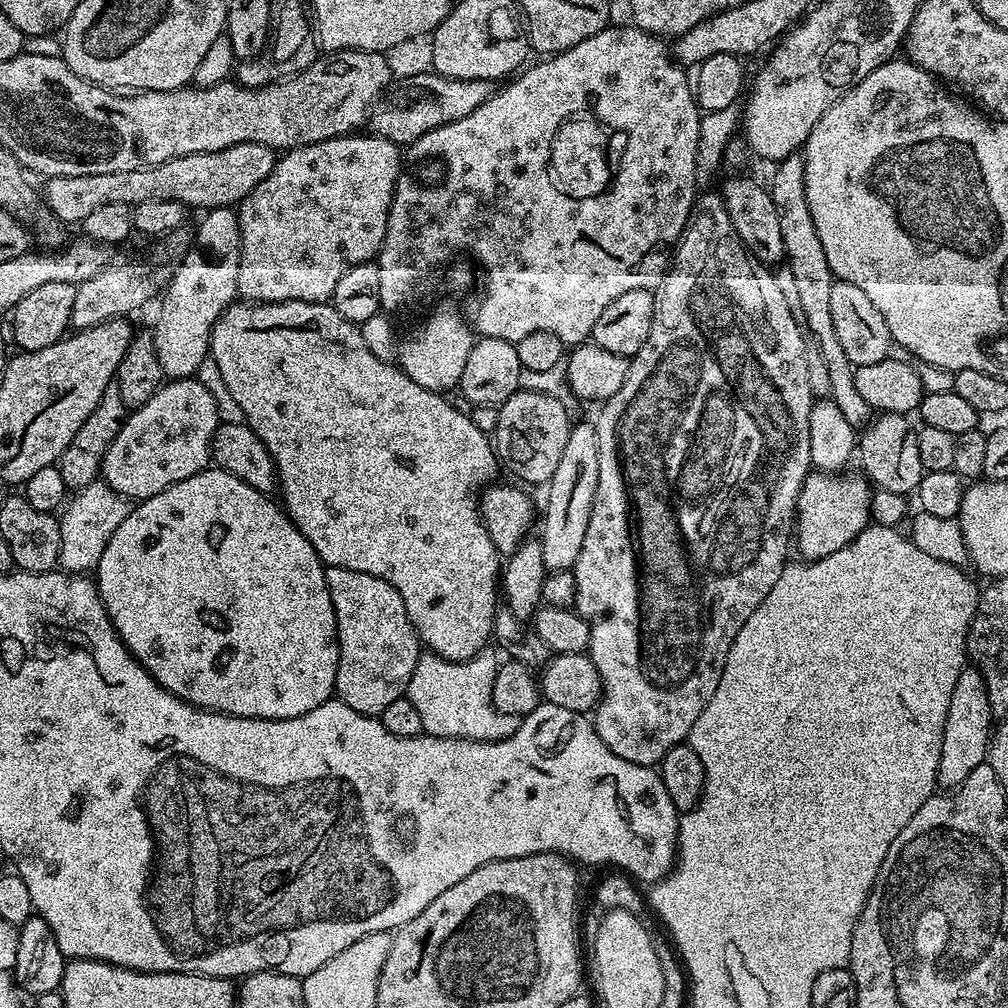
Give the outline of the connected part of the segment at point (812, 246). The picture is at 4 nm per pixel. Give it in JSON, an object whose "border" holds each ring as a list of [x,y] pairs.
{"border":[[[793,154],[779,161],[775,165],[776,173],[772,176],[770,191],[774,198],[774,206],[778,210],[778,223],[782,226],[782,242],[786,265],[792,271],[792,286],[796,290],[795,303],[806,325],[807,333],[816,339],[815,350],[819,358],[826,364],[827,373],[830,374],[829,397],[842,410],[846,422],[860,430],[872,423],[874,410],[858,394],[858,386],[854,386],[856,368],[846,358],[846,353],[838,343],[838,334],[834,331],[834,322],[830,319],[830,290],[834,277],[830,266],[826,262],[826,252],[822,250],[822,242],[818,238],[818,230],[814,226],[814,218],[810,218],[810,206],[806,202],[806,182],[804,181],[804,157]]]}

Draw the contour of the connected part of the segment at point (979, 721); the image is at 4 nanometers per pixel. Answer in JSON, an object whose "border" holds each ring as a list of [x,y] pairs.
{"border":[[[965,666],[958,674],[954,694],[950,694],[950,710],[946,710],[946,726],[942,734],[942,754],[938,758],[937,785],[951,790],[966,782],[974,766],[985,763],[990,737],[994,732],[994,717],[990,698],[986,694],[986,682],[975,666]]]}

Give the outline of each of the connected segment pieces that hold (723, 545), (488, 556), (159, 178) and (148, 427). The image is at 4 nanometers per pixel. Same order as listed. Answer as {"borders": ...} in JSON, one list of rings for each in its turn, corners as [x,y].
{"borders":[[[[715,191],[712,192],[706,193],[705,196],[703,193],[697,199],[694,211],[688,218],[688,225],[684,227],[684,233],[676,243],[668,265],[668,272],[662,278],[660,285],[654,290],[656,301],[654,302],[654,322],[650,326],[650,338],[646,338],[646,342],[642,342],[642,350],[638,350],[638,354],[629,359],[626,382],[622,382],[622,387],[618,389],[618,394],[614,394],[608,400],[603,401],[601,408],[604,409],[601,410],[600,417],[595,417],[594,423],[598,434],[598,490],[594,494],[594,502],[590,510],[590,526],[586,526],[586,539],[582,542],[582,550],[578,553],[575,566],[570,570],[576,579],[575,611],[589,626],[589,644],[586,652],[587,655],[591,656],[594,666],[598,670],[602,685],[600,702],[594,709],[596,733],[598,738],[602,738],[602,742],[606,742],[606,746],[610,746],[610,750],[614,750],[614,754],[618,754],[618,758],[626,758],[626,762],[634,762],[638,766],[646,766],[647,768],[659,765],[660,760],[672,747],[687,741],[688,735],[692,733],[694,722],[698,722],[698,714],[702,714],[702,710],[706,710],[710,698],[714,698],[714,690],[718,690],[718,678],[722,678],[722,670],[726,666],[726,654],[730,654],[730,646],[734,642],[738,630],[742,630],[746,618],[750,618],[750,614],[754,614],[754,610],[758,610],[762,598],[766,598],[766,594],[770,594],[770,590],[774,590],[774,582],[778,582],[784,565],[789,563],[788,548],[790,552],[790,541],[794,536],[798,494],[802,490],[804,479],[808,477],[808,473],[812,468],[812,459],[810,458],[810,410],[814,403],[814,397],[807,373],[810,356],[808,352],[804,353],[804,338],[806,340],[806,336],[802,331],[801,321],[798,319],[790,300],[790,305],[788,305],[788,300],[784,297],[784,292],[780,289],[779,282],[772,277],[773,269],[767,264],[761,264],[759,258],[753,256],[748,251],[747,246],[738,238],[738,234],[730,222],[730,214],[724,208],[723,196]]],[[[297,300],[278,302],[277,304],[234,302],[222,313],[222,315],[220,315],[218,322],[214,326],[210,345],[210,356],[218,364],[218,369],[220,374],[222,374],[222,381],[226,382],[230,394],[234,396],[234,401],[238,402],[238,405],[241,406],[242,414],[244,415],[248,427],[254,430],[254,434],[258,434],[258,438],[262,438],[266,450],[270,450],[272,460],[276,463],[278,492],[284,495],[284,500],[282,499],[283,511],[287,512],[289,518],[292,519],[293,526],[306,537],[310,542],[310,546],[314,546],[314,550],[319,554],[320,559],[325,562],[346,562],[346,566],[350,570],[362,570],[362,574],[374,574],[378,578],[390,582],[390,586],[394,586],[394,590],[398,590],[398,594],[402,594],[402,602],[406,602],[406,614],[410,618],[410,622],[414,626],[417,636],[420,638],[421,645],[423,645],[427,651],[442,657],[443,660],[469,660],[471,656],[478,655],[479,652],[486,647],[490,637],[493,635],[493,620],[498,607],[496,592],[498,596],[498,581],[502,576],[502,557],[500,553],[497,552],[494,542],[490,542],[490,534],[486,534],[486,526],[480,517],[480,501],[478,499],[478,490],[487,488],[489,484],[497,479],[496,464],[498,468],[498,457],[489,433],[478,430],[478,426],[473,422],[471,415],[469,415],[467,411],[459,412],[459,410],[448,401],[448,398],[445,398],[441,393],[431,392],[422,386],[418,386],[418,382],[414,382],[410,379],[395,363],[375,356],[366,346],[366,342],[362,338],[359,327],[350,323],[346,318],[342,318],[342,314],[338,314],[338,310],[332,307],[331,303],[328,302],[322,304],[298,302]]],[[[242,142],[238,146],[226,146],[226,150],[214,150],[213,152],[199,152],[198,154],[186,154],[182,158],[170,158],[161,164],[150,164],[146,168],[138,170],[118,170],[118,174],[82,174],[81,176],[53,176],[42,188],[42,199],[50,211],[59,220],[69,226],[79,225],[94,210],[101,209],[110,203],[124,203],[131,206],[150,202],[150,198],[170,198],[174,202],[182,202],[185,206],[192,204],[199,210],[209,208],[231,208],[239,205],[266,174],[276,172],[277,149],[259,144],[258,142]]],[[[197,378],[165,382],[141,408],[125,415],[114,442],[104,455],[102,479],[129,501],[148,500],[154,494],[190,478],[212,460],[212,439],[221,425],[214,395]]]]}

